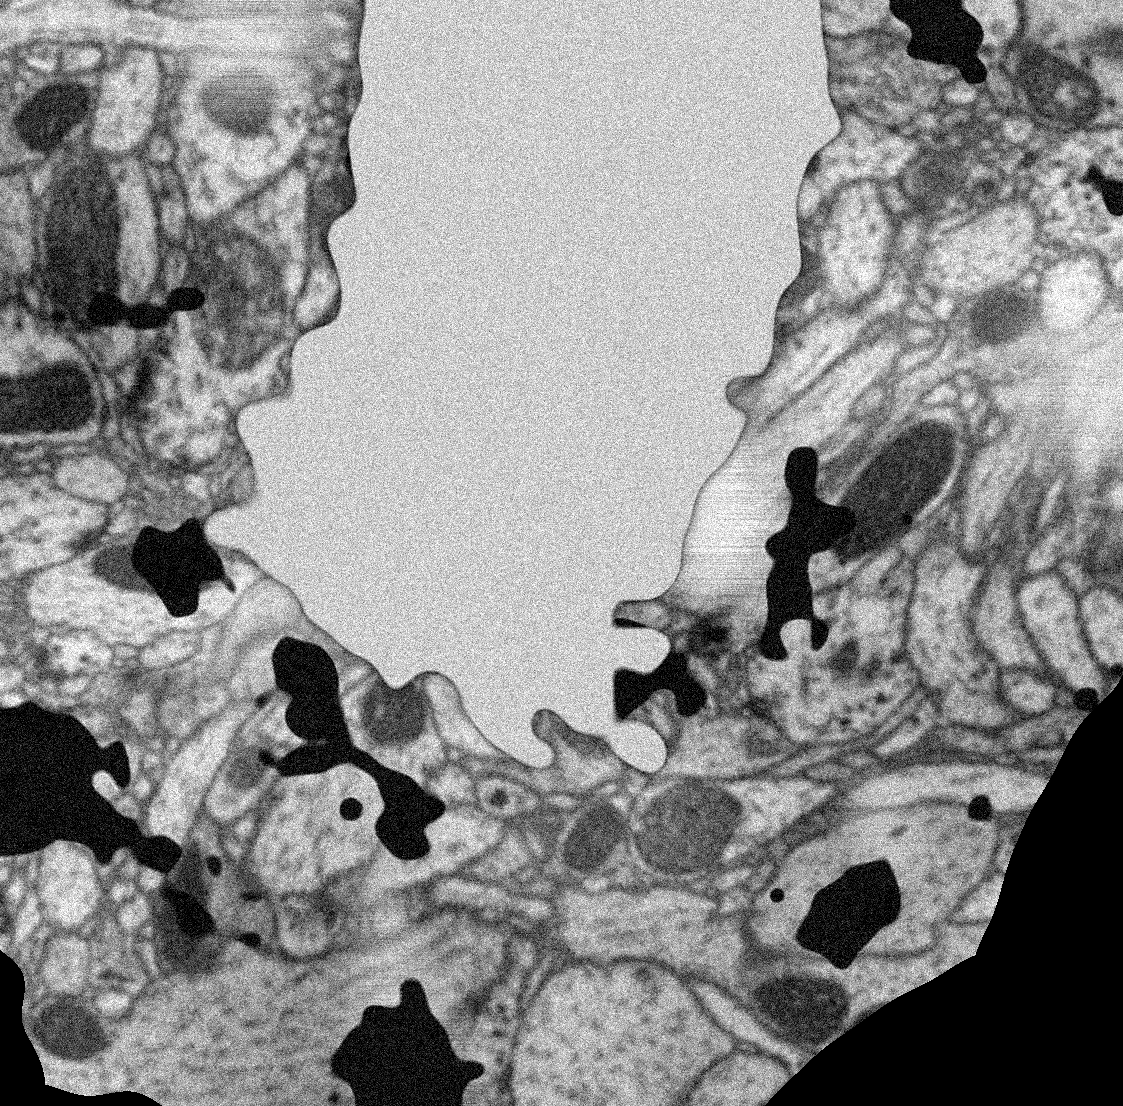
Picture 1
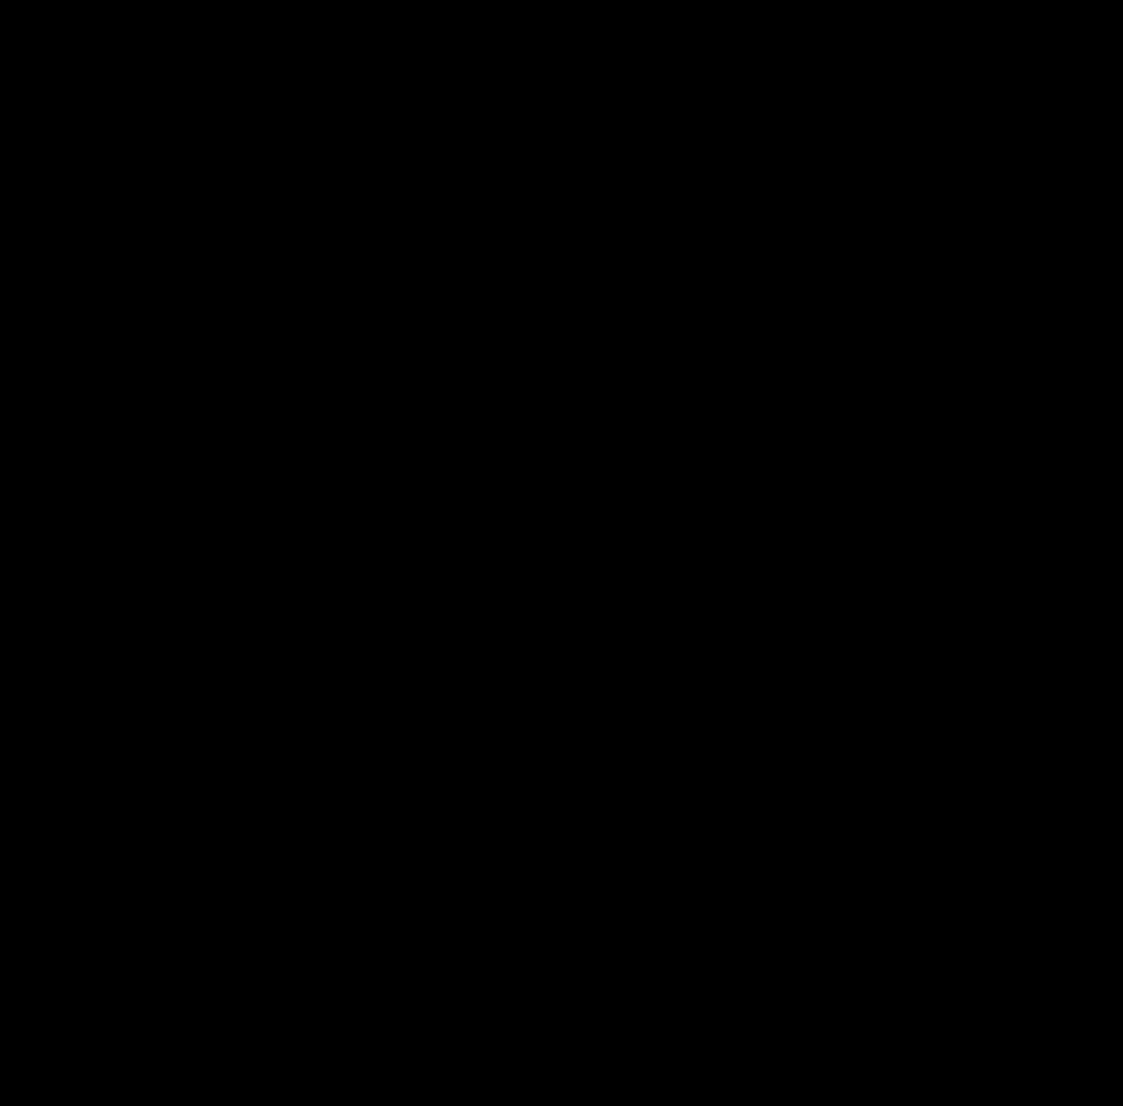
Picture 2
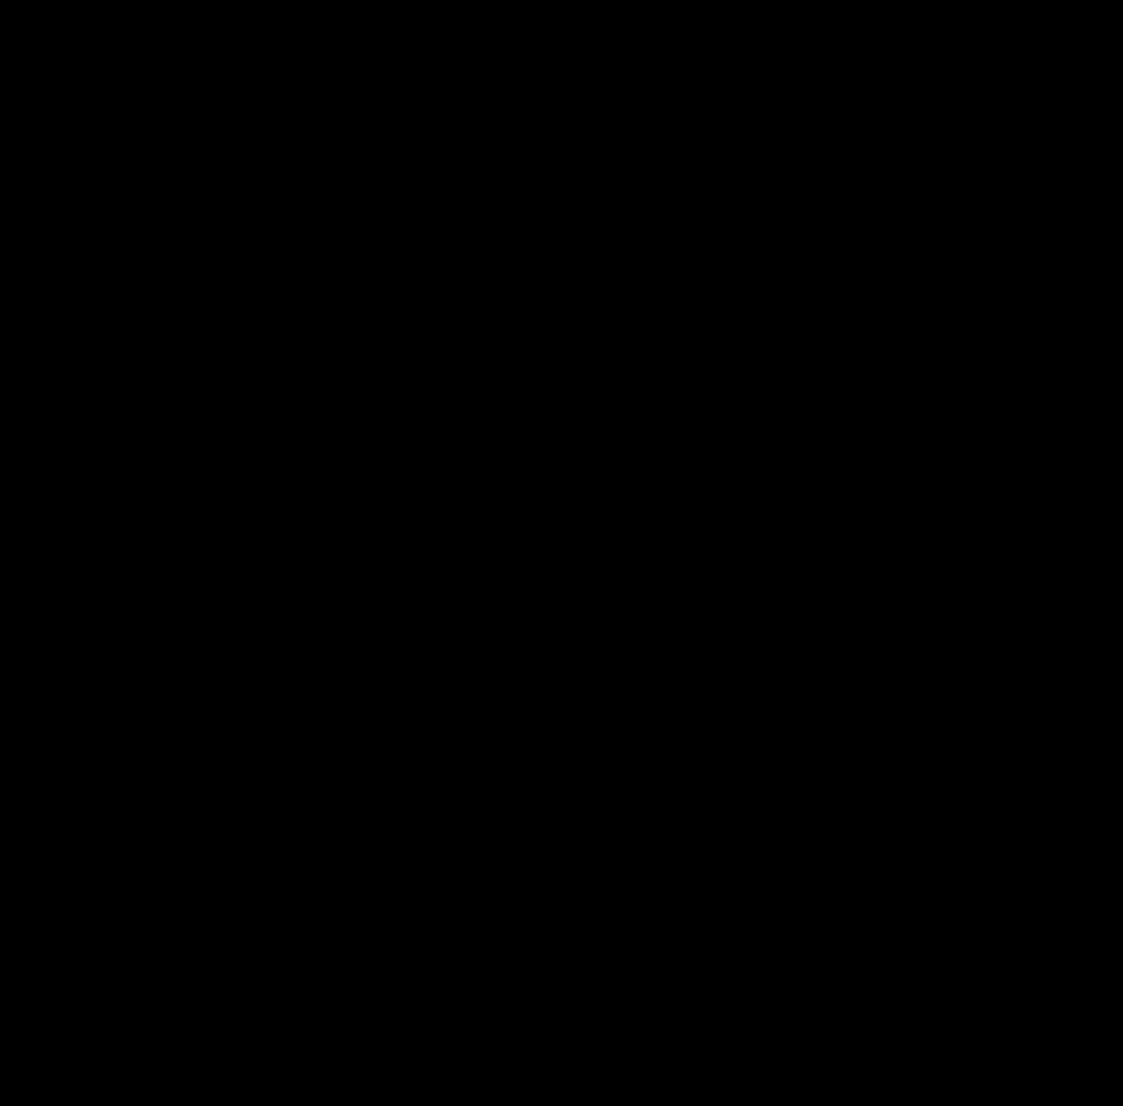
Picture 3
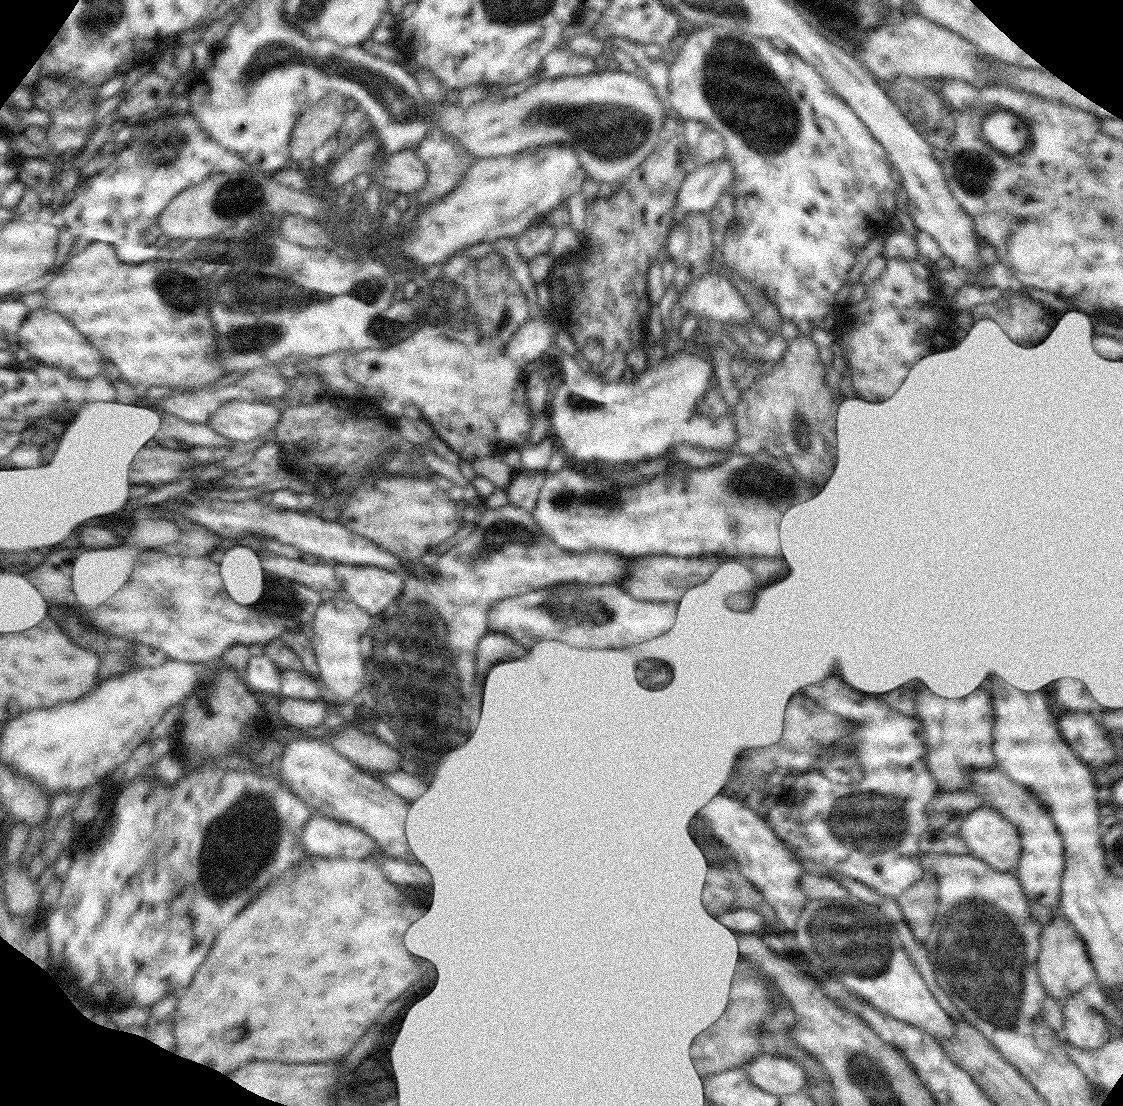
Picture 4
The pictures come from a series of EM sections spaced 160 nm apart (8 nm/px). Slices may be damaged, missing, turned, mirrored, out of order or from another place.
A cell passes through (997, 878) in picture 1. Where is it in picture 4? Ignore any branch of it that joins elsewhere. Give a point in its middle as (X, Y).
(733, 1089)

